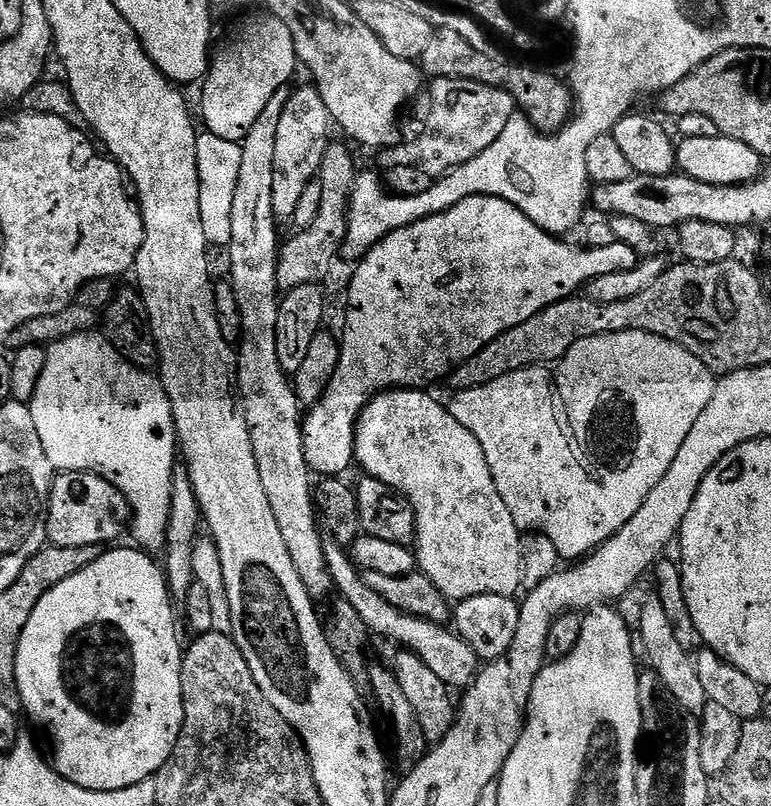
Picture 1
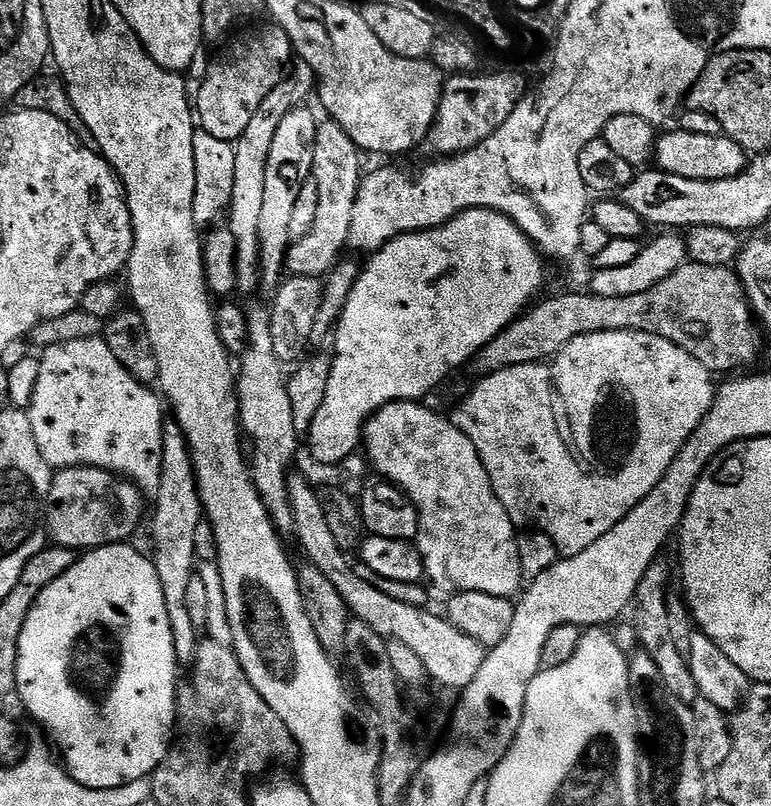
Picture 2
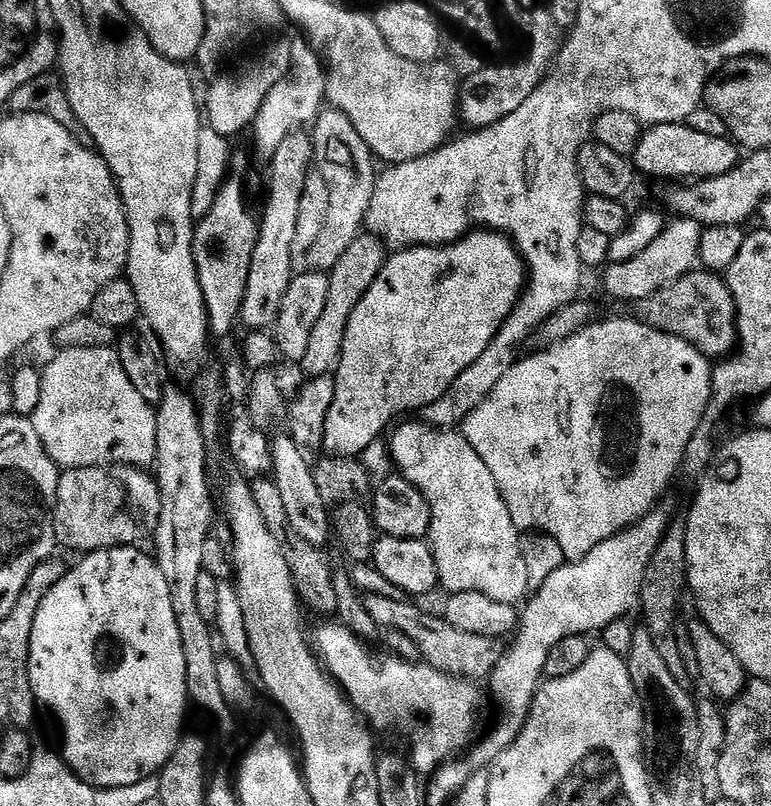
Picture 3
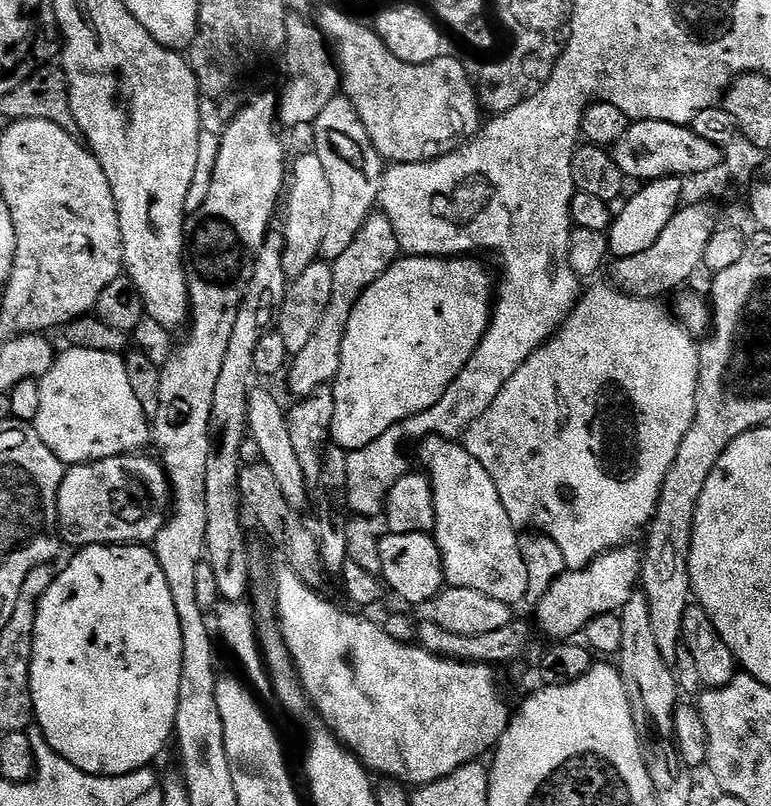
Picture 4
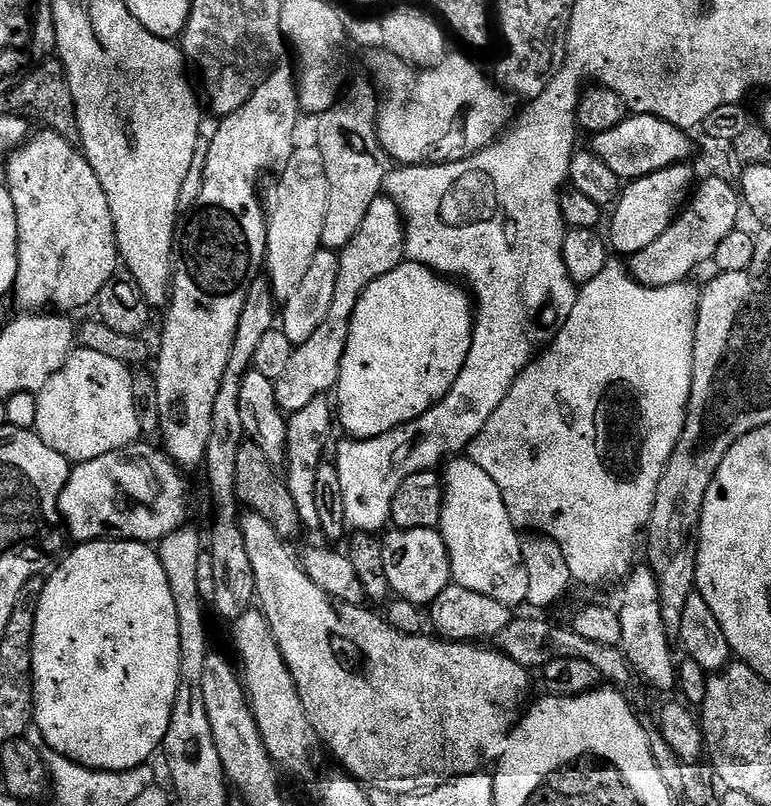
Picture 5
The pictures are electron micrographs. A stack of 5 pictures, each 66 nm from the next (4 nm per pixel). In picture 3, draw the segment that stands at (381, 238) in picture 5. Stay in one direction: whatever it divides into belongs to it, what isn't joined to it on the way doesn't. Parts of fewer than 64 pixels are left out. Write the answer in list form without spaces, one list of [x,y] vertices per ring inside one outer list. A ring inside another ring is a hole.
[[[361,234],[358,238],[354,238],[354,242],[350,242],[346,254],[342,254],[342,258],[338,258],[331,272],[327,273],[326,307],[318,317],[318,322],[314,326],[314,334],[310,334],[310,346],[306,346],[306,354],[302,361],[305,377],[324,376],[335,369],[340,358],[346,326],[350,322],[350,314],[354,306],[358,306],[366,290],[370,290],[374,278],[378,278],[378,274],[384,269],[385,259],[384,241],[379,236]]]

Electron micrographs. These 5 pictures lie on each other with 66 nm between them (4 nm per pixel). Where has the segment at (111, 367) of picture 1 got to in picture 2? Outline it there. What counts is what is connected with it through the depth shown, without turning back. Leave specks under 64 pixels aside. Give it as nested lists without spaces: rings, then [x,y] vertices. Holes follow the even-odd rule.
[[[102,338],[50,346],[43,349],[39,361],[41,373],[27,414],[34,426],[34,438],[38,442],[38,450],[42,450],[42,458],[46,458],[46,462],[56,470],[105,468],[135,484],[145,494],[159,491],[166,423],[165,401],[149,385],[134,378],[134,374],[130,374],[130,370],[114,358],[114,350],[110,350]]]

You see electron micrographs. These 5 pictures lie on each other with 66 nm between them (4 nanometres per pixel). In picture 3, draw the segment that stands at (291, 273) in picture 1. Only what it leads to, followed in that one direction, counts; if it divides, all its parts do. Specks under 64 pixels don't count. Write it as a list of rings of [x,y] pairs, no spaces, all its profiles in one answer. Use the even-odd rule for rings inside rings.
[[[335,110],[325,111],[316,117],[310,135],[315,167],[330,190],[330,210],[326,210],[326,222],[322,222],[322,234],[314,238],[310,250],[306,253],[306,260],[309,269],[327,274],[338,262],[338,258],[346,254],[350,242],[354,242],[354,238],[362,234],[370,198],[374,194],[378,164],[366,142],[362,142],[362,134],[354,130],[354,122],[350,122],[346,114]]]

